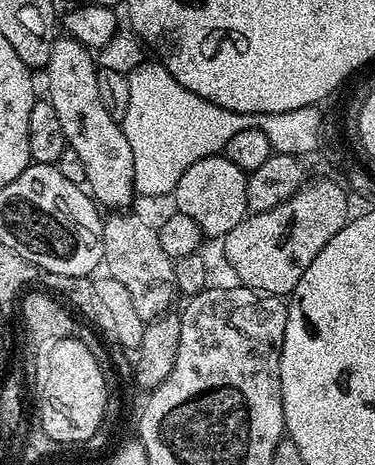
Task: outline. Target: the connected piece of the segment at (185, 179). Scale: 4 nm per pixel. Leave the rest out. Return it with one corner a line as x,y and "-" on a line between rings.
225,154
200,158
200,162
192,162
192,166
180,174
180,182
176,182
172,193
173,207
188,214
188,218
200,226
203,237
225,238
248,215
246,177
247,173
242,172
240,166
236,166

